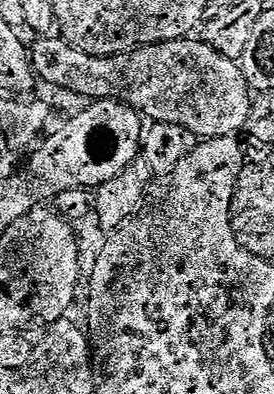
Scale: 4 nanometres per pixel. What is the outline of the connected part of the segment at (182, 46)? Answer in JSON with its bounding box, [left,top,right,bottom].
[24,35,252,138]

